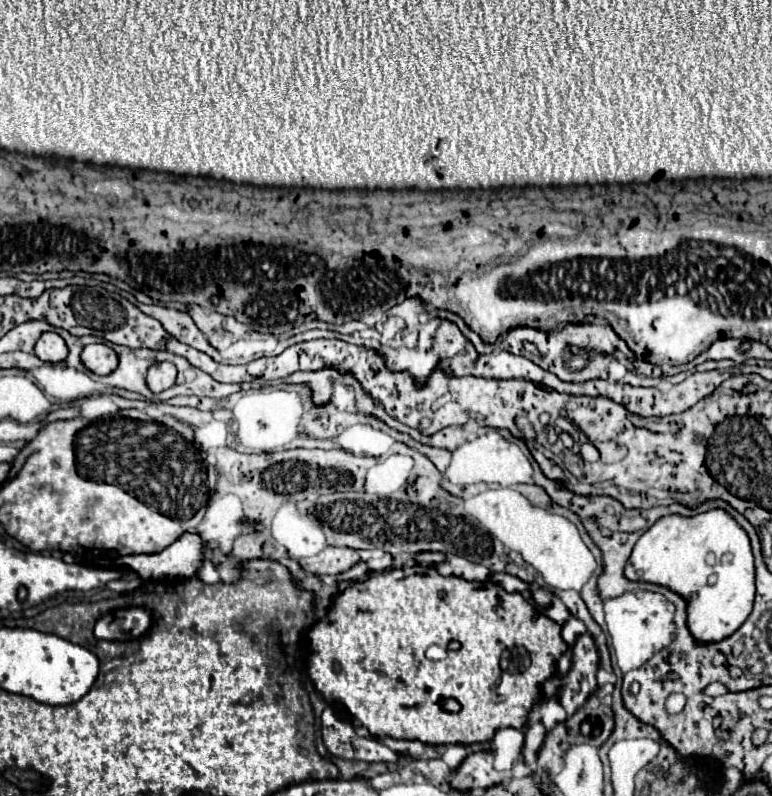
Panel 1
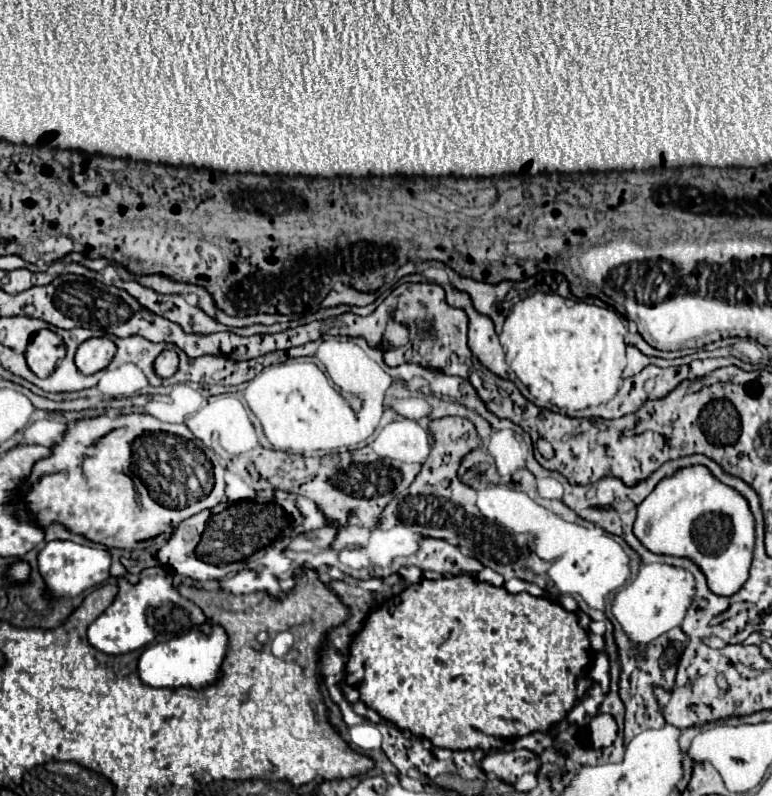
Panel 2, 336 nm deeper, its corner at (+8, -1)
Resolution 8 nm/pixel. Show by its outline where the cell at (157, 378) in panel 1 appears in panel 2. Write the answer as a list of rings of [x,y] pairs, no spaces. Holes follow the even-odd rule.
[[[163,350],[155,360],[155,372],[161,378],[173,376],[177,372],[177,366],[179,366],[179,356],[175,350]]]

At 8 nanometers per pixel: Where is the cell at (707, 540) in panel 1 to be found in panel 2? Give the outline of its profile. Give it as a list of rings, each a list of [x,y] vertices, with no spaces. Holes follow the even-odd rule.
[[[687,466],[679,468],[673,476],[663,478],[655,490],[637,506],[637,520],[633,528],[635,536],[655,554],[691,558],[699,564],[707,576],[711,592],[719,596],[735,594],[745,580],[749,578],[749,566],[753,558],[755,544],[755,518],[749,508],[749,502],[731,486],[719,482],[707,466]]]

